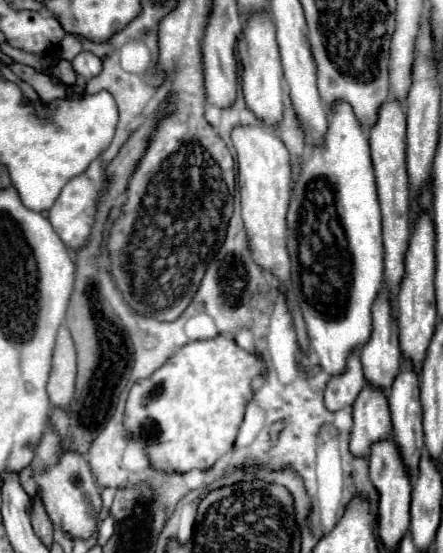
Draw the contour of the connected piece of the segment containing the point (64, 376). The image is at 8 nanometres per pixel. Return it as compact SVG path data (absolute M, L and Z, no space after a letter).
M62 325L58 329L50 379L48 379L48 397L54 405L62 409L66 409L74 397L74 373L76 373L74 343L70 331L66 329L66 325Z

